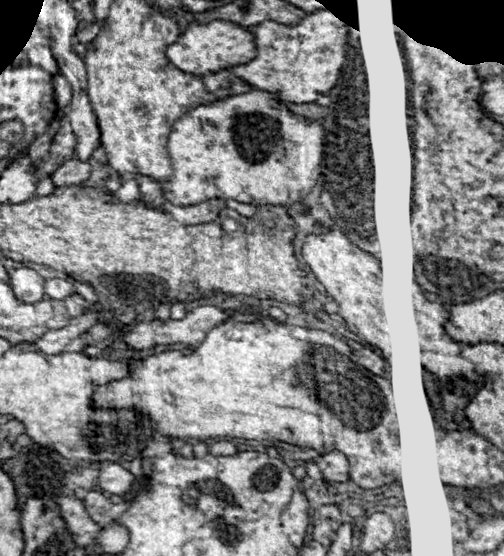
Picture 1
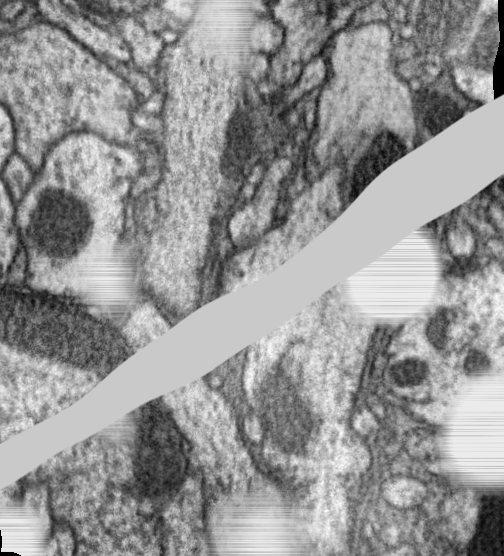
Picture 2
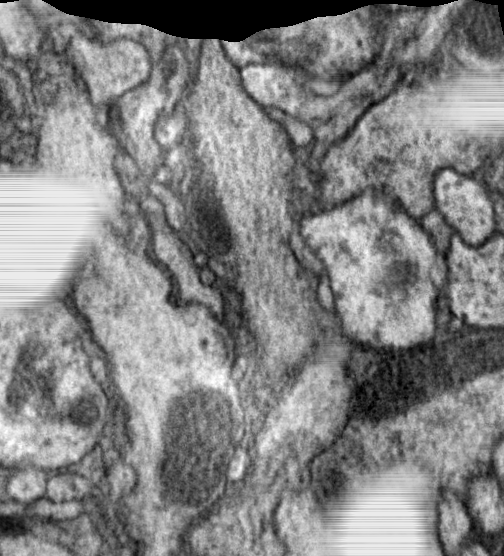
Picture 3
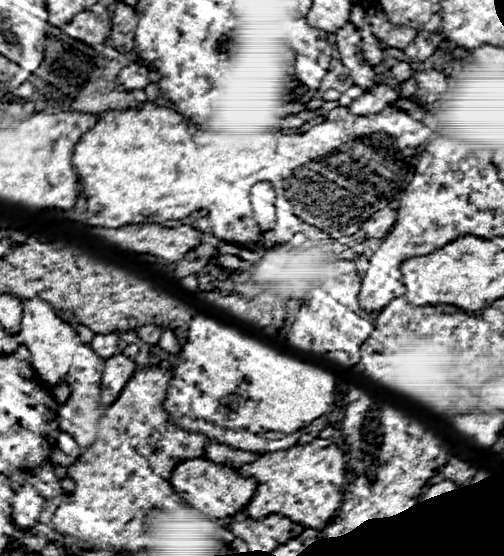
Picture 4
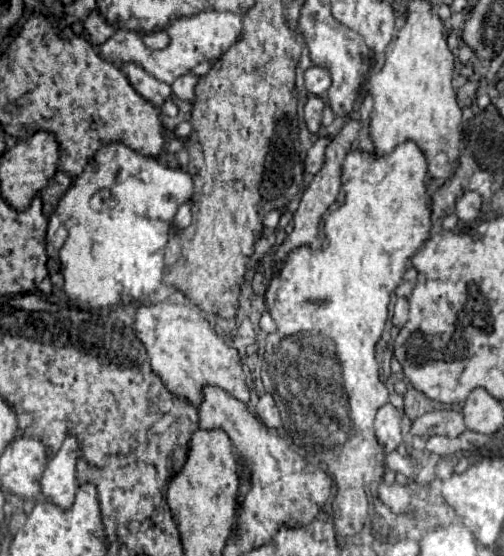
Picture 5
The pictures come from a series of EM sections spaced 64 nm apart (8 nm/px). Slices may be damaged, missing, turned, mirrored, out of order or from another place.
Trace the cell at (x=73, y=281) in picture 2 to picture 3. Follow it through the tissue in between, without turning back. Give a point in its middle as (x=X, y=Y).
(x=386, y=297)

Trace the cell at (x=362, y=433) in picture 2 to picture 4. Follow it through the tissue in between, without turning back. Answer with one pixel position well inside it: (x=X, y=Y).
(x=383, y=94)

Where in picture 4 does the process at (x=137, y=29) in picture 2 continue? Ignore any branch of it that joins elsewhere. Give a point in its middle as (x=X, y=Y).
(x=106, y=346)

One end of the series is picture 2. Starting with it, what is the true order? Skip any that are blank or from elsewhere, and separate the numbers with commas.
2, 1, 3, 5, 4

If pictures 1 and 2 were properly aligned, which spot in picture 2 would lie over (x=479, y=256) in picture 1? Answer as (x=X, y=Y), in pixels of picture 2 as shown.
(x=128, y=478)

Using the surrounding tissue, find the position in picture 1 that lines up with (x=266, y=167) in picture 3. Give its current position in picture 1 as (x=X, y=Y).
(x=100, y=214)

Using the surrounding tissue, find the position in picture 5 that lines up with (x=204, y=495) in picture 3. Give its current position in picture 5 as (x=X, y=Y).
(x=306, y=440)

